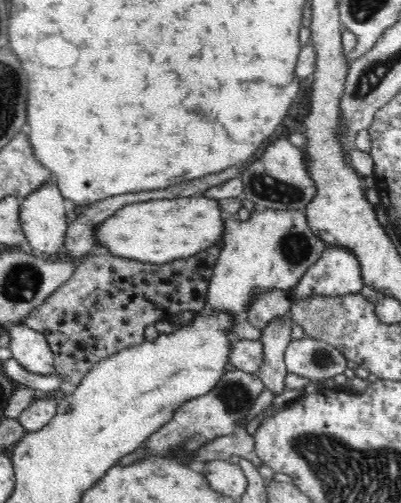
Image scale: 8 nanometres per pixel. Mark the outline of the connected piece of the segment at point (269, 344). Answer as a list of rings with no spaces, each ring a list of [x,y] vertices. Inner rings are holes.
[[[290,312],[289,315],[269,321],[267,327],[261,331],[264,357],[257,376],[264,383],[264,387],[270,389],[275,396],[285,393],[285,375],[288,371],[284,358],[285,349],[291,342],[292,327]]]

